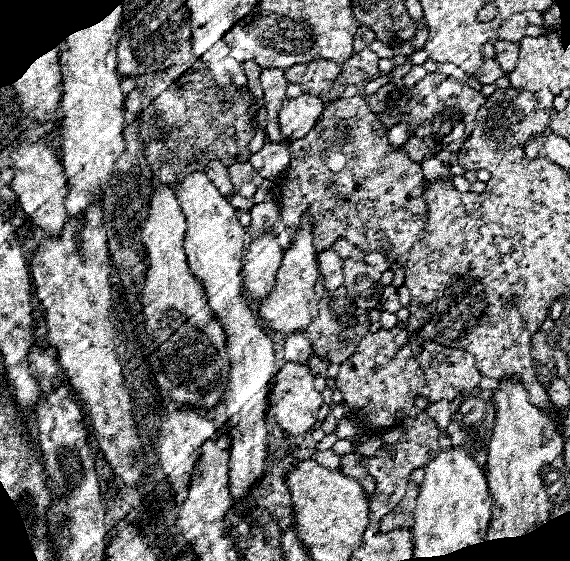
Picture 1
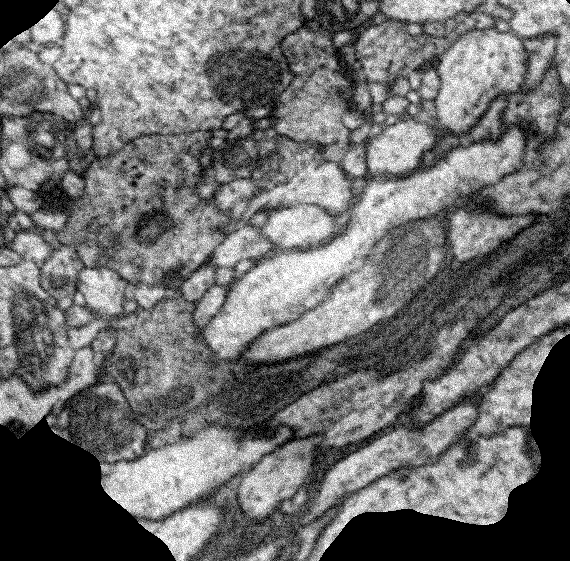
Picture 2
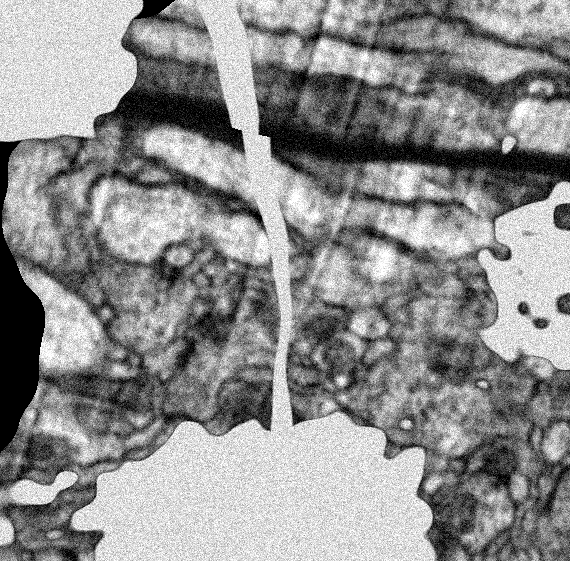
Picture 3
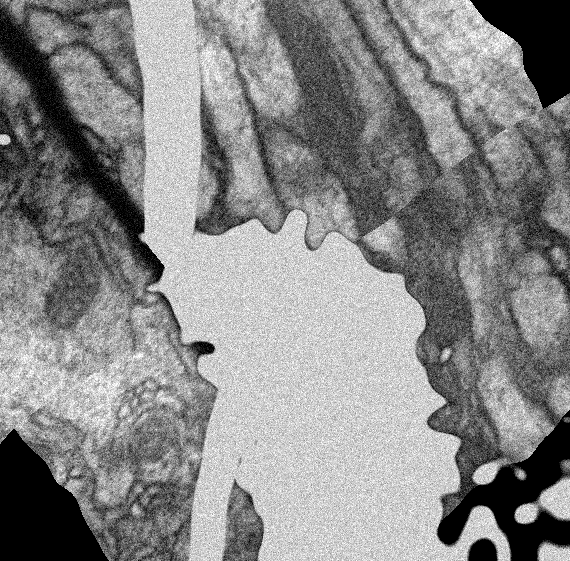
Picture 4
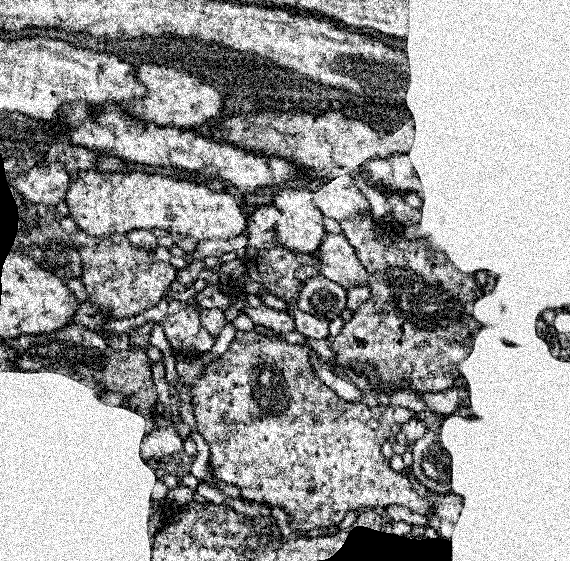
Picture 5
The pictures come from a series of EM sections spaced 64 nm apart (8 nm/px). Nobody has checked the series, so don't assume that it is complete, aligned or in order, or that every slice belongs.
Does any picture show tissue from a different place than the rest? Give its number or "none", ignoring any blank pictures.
none

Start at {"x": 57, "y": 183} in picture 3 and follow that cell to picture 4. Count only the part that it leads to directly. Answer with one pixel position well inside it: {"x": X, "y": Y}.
{"x": 50, "y": 33}

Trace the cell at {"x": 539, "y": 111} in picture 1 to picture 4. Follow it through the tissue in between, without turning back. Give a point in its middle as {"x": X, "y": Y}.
{"x": 113, "y": 479}

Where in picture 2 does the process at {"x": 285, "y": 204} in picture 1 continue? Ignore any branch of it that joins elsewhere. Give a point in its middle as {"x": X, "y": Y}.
{"x": 137, "y": 215}

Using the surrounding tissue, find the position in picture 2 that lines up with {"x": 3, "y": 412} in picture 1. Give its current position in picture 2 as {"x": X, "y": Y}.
{"x": 505, "y": 410}

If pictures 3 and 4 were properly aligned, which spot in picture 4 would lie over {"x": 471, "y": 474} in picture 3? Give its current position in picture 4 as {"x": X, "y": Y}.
{"x": 192, "y": 416}

